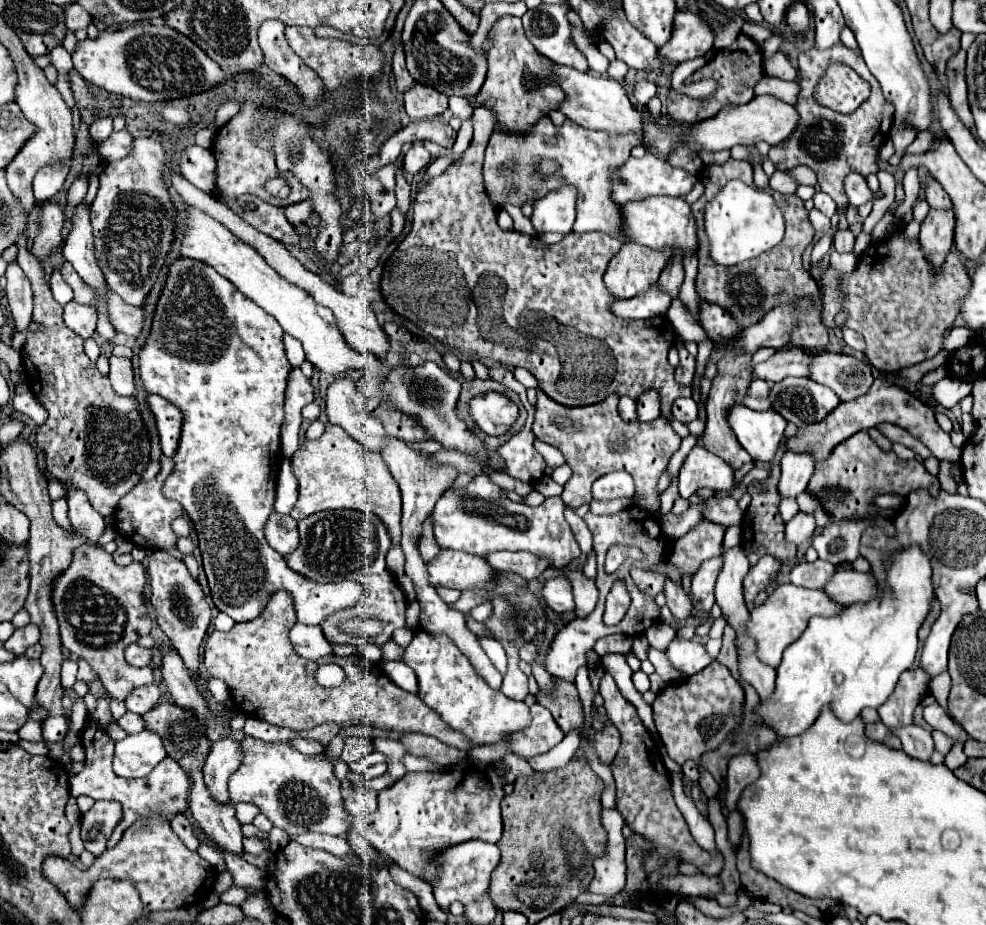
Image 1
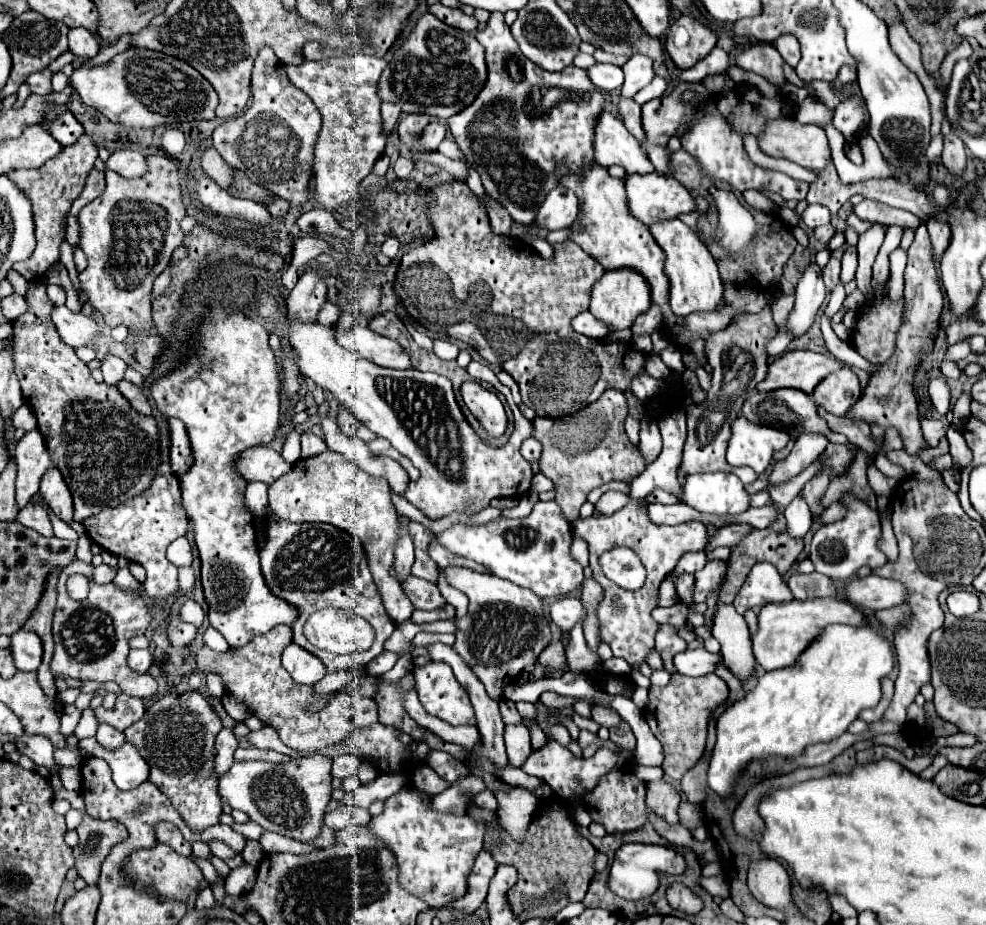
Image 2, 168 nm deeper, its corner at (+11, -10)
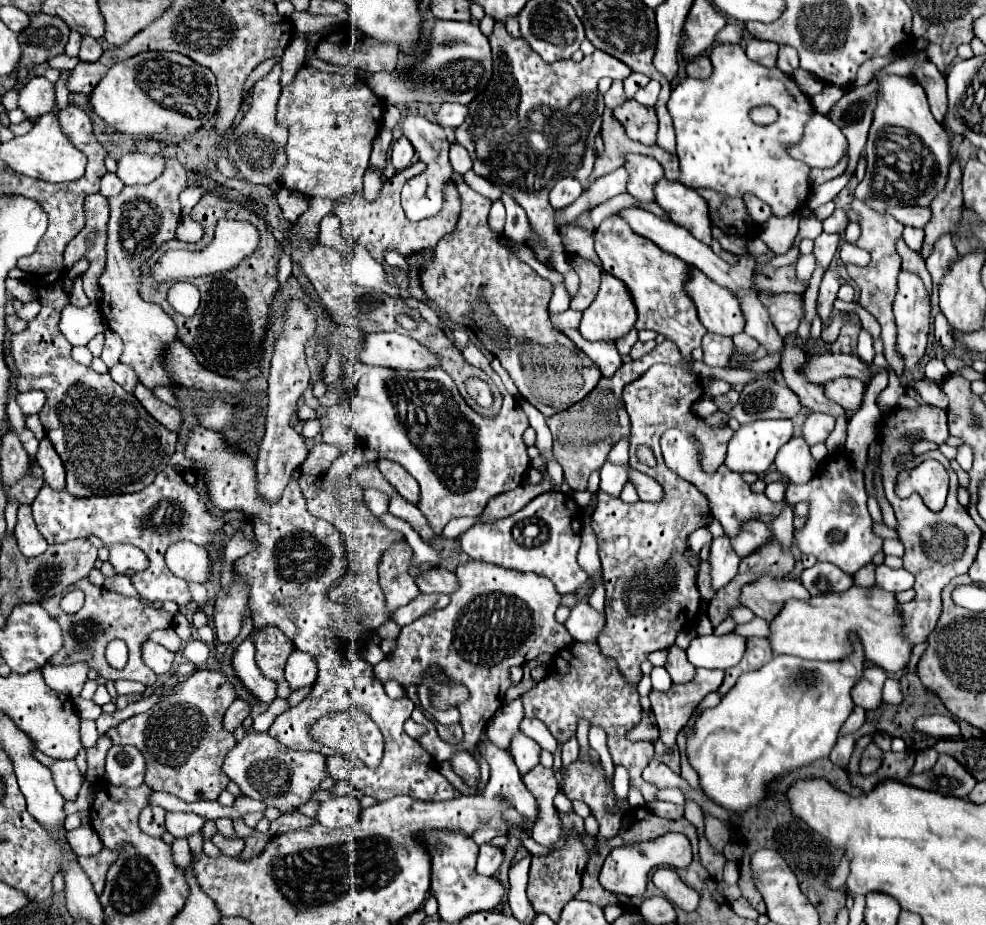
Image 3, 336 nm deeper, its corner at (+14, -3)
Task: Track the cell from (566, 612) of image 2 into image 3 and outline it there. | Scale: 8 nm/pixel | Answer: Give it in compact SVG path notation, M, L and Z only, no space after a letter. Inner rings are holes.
M580 601L572 607L572 613L564 625L576 641L596 643L606 625L606 617L604 613L592 609L586 601Z

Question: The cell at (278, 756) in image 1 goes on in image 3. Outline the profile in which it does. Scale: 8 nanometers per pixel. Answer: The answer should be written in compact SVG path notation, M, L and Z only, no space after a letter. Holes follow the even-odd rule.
M248 733L240 743L236 743L224 761L224 773L240 785L242 795L260 799L266 805L282 809L284 813L306 803L318 789L320 781L328 777L324 755L316 751L288 749L268 733Z

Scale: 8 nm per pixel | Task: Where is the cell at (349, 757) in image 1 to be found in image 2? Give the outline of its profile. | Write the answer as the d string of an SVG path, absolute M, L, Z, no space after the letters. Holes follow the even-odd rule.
M341 754L337 758L333 758L333 776L335 778L349 778L353 774L357 774L357 766L359 766L359 758L355 754Z

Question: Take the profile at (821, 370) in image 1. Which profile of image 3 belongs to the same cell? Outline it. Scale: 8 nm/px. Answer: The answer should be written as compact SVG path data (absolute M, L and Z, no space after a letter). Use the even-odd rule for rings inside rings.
M836 379L836 381L824 383L824 391L844 411L856 413L860 409L860 405L862 405L864 383L860 383L858 379Z

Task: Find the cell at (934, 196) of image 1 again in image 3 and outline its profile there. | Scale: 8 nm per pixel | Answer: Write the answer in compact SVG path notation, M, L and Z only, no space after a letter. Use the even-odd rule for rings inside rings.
M942 235L936 241L936 247L932 251L932 255L926 259L926 269L932 275L934 285L938 285L942 281L942 277L948 273L948 269L952 267L952 263L958 259L958 253L952 245L952 237L950 235Z

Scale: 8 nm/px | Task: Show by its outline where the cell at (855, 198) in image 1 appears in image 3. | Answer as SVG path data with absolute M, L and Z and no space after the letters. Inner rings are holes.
M894 207L888 213L894 215L902 225L910 227L924 227L932 219L930 207Z

